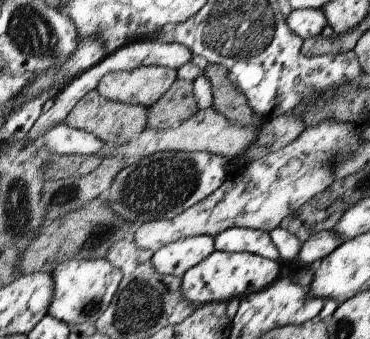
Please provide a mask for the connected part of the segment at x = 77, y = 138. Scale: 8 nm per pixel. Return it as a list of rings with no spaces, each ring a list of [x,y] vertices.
[[[64,121],[50,128],[38,144],[58,155],[98,154],[106,143],[84,130],[68,127]]]

